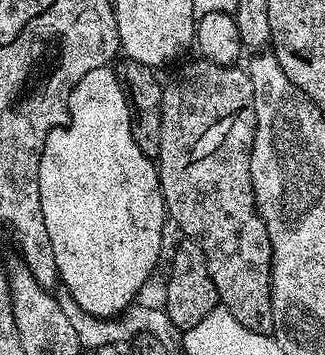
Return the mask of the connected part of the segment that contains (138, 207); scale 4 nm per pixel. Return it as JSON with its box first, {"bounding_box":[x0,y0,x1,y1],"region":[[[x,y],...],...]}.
{"bounding_box":[38,66,168,319],"region":[[[101,66],[88,72],[88,76],[84,76],[84,80],[76,84],[76,88],[70,94],[70,113],[66,125],[55,126],[48,132],[48,140],[40,156],[38,179],[40,180],[40,212],[44,216],[44,228],[48,232],[48,244],[52,244],[52,256],[56,256],[58,282],[71,294],[84,312],[104,319],[119,317],[119,314],[138,298],[137,294],[145,288],[150,273],[158,266],[158,257],[162,254],[162,225],[167,225],[168,215],[157,165],[136,146],[136,141],[132,138],[130,106],[126,92],[123,90],[121,77],[110,66]]]}

